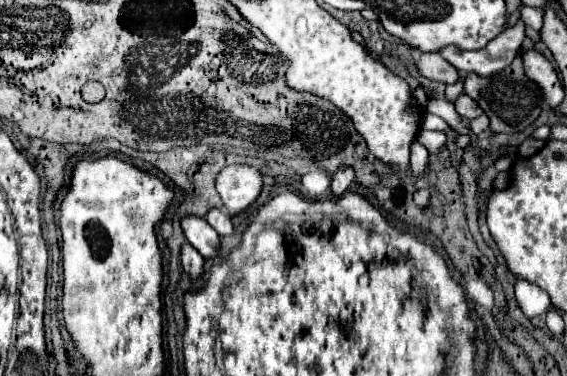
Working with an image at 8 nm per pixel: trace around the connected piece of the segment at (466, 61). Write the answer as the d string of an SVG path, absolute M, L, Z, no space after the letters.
M518 21L514 27L494 37L492 43L486 45L484 49L460 51L456 47L446 47L440 51L440 55L462 73L476 73L482 77L492 77L512 63L524 37L526 37L524 25Z

